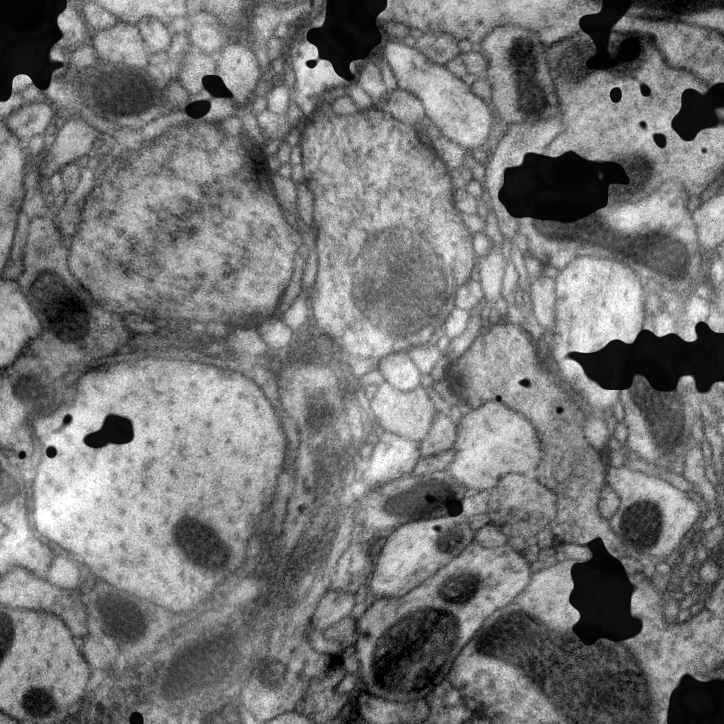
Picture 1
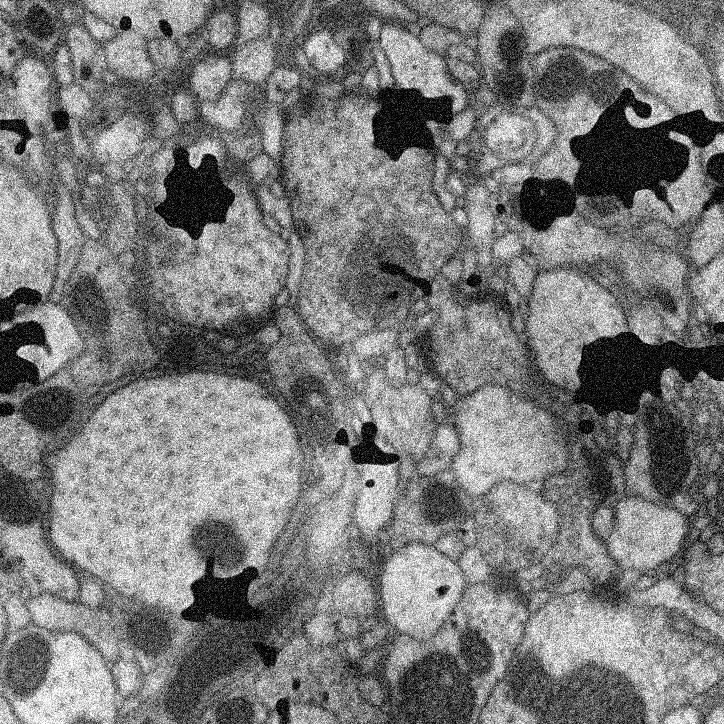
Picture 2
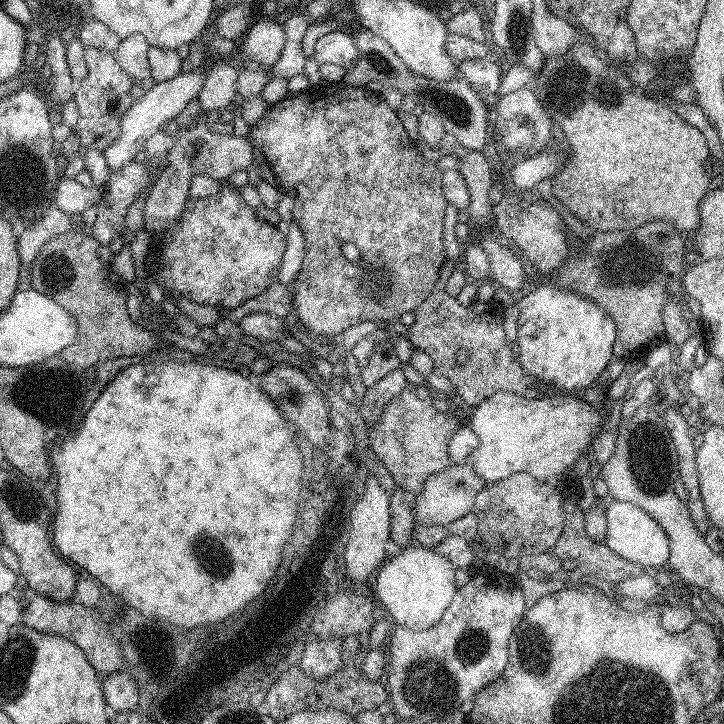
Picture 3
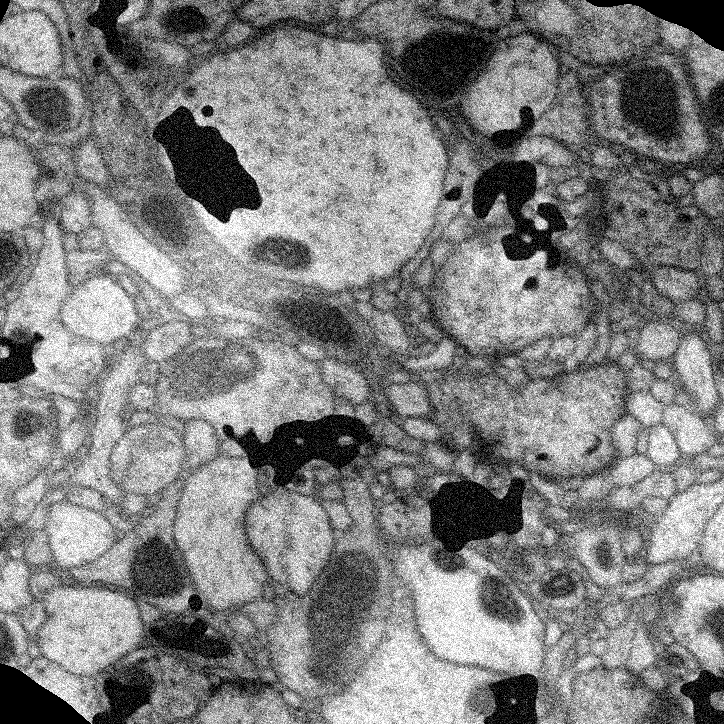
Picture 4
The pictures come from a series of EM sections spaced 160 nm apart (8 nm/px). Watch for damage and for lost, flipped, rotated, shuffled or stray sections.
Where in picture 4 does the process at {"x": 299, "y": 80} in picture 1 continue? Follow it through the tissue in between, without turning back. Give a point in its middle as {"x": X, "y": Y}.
{"x": 662, "y": 450}

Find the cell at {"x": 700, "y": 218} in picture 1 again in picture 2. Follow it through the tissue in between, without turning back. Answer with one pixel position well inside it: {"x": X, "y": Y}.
{"x": 711, "y": 234}

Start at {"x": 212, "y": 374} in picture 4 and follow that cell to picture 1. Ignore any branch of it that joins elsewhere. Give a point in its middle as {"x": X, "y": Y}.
{"x": 409, "y": 414}

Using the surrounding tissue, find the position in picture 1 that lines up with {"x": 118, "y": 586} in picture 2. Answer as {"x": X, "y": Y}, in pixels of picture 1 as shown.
{"x": 99, "y": 576}

